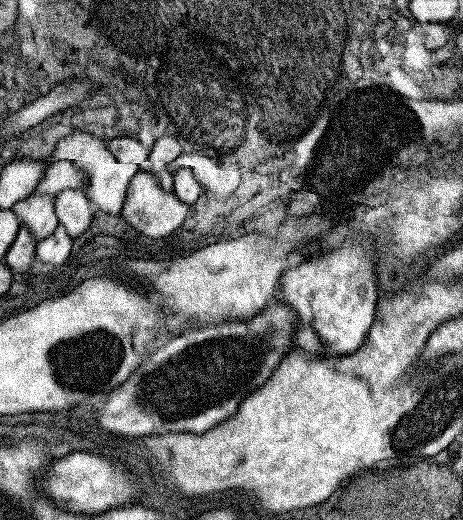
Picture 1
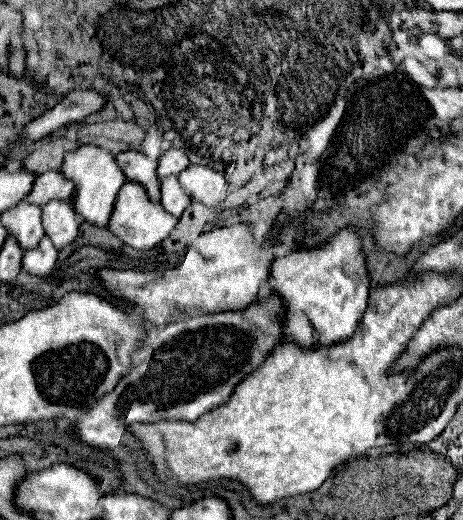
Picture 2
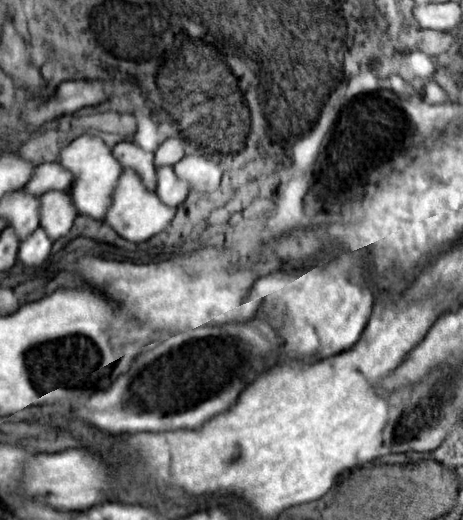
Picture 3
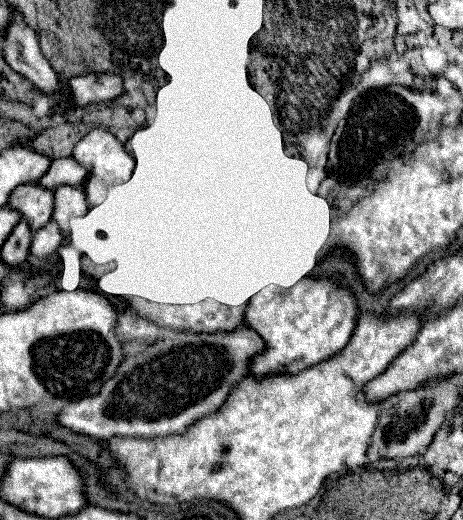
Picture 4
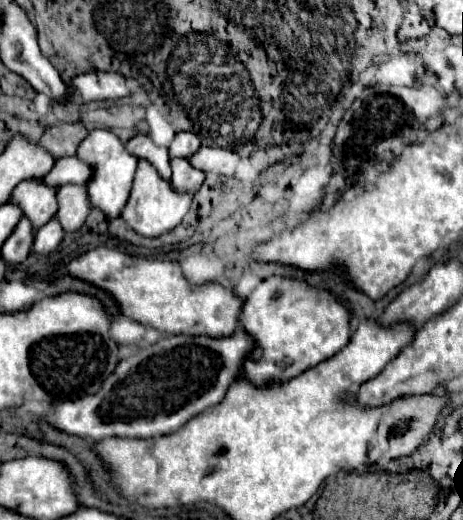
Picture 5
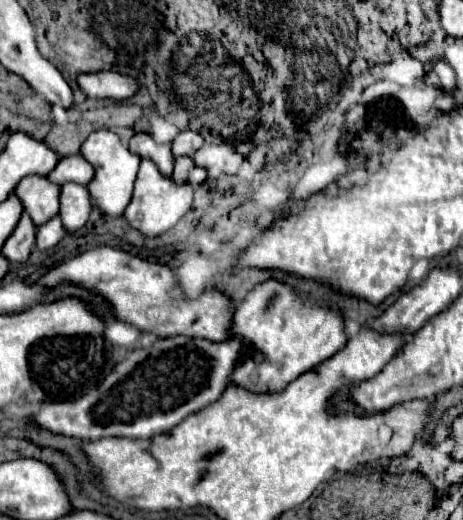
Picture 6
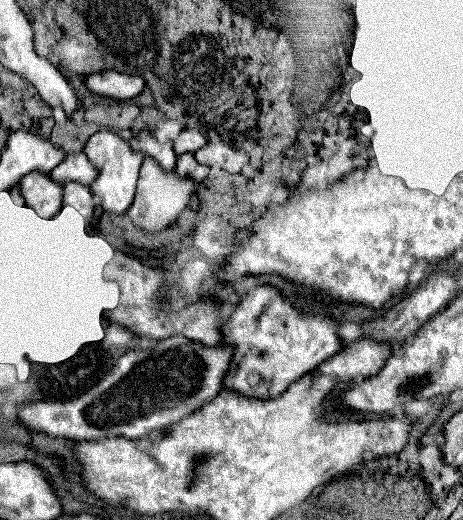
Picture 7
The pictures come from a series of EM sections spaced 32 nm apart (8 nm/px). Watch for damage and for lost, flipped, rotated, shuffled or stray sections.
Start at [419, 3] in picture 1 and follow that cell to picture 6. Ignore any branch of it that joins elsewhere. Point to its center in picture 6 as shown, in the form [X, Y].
[456, 14]

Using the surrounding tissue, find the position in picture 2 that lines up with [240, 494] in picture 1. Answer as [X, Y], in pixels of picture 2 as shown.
[235, 480]

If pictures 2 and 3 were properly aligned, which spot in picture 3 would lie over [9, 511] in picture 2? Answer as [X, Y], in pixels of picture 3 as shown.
[25, 493]

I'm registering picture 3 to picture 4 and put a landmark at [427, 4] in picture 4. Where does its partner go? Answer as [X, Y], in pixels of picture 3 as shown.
[416, 9]

